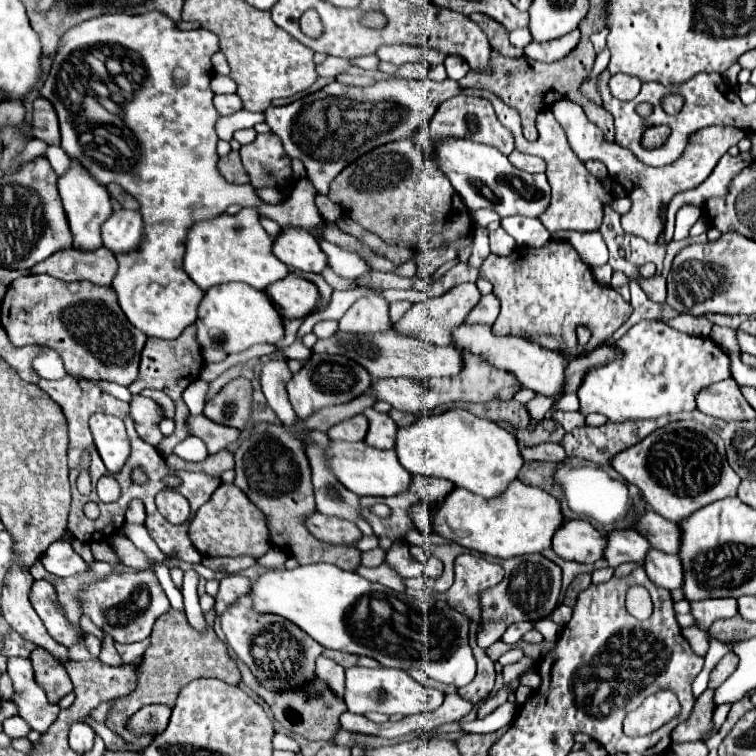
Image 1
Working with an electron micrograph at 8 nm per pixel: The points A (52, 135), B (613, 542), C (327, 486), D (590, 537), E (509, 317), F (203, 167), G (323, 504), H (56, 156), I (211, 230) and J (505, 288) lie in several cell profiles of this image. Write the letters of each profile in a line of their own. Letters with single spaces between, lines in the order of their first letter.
A
B
C G
D
E J
F
H
I

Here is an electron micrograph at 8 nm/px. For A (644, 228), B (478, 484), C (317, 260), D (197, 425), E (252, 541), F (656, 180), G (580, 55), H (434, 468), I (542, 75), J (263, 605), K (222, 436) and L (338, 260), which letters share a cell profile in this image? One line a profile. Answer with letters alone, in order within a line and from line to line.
A F
B H
C
D K
E
G I
J
L

